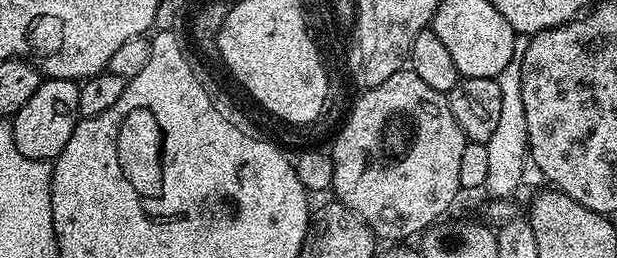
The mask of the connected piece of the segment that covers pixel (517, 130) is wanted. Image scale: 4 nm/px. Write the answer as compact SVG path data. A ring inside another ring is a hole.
M514 57L497 75L499 93L503 93L503 105L499 112L499 126L496 127L491 141L485 144L488 154L486 192L490 191L493 199L509 199L517 190L522 190L523 163L529 154L529 138L527 137L527 116L523 113L523 81L521 80L521 60Z

